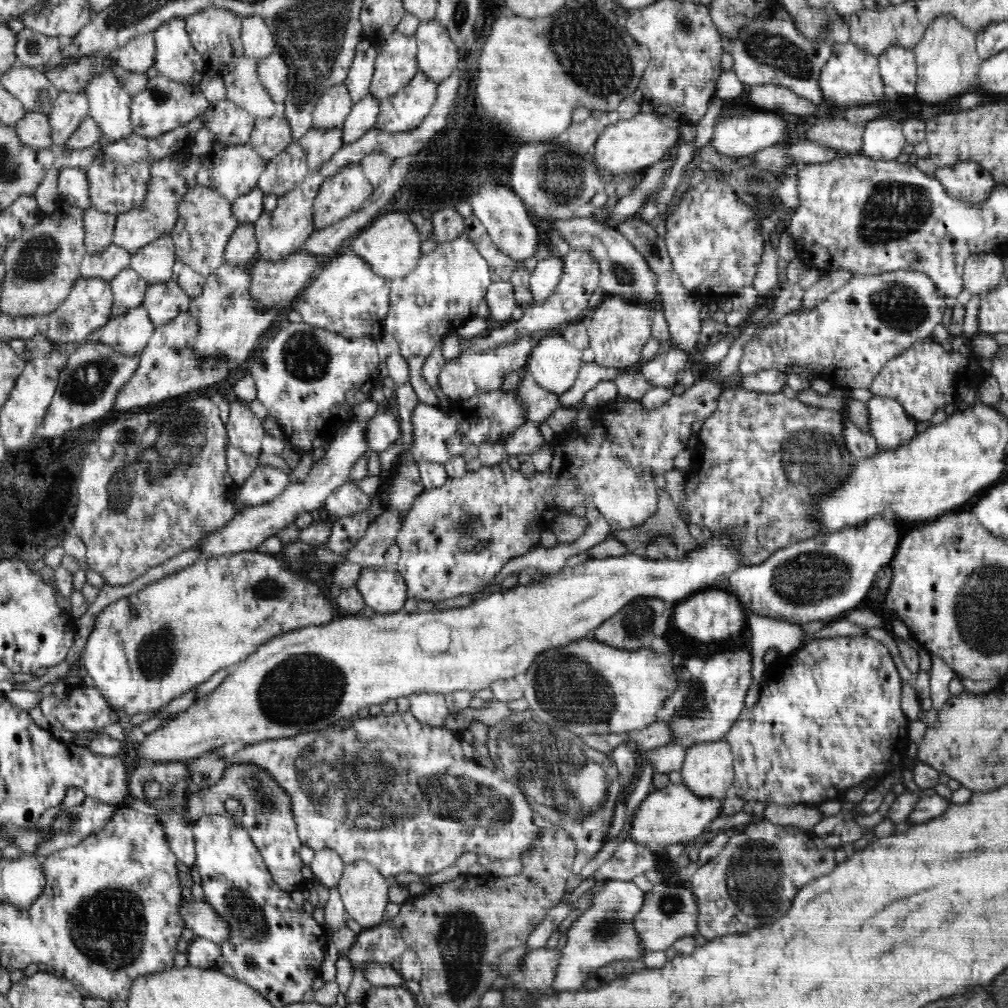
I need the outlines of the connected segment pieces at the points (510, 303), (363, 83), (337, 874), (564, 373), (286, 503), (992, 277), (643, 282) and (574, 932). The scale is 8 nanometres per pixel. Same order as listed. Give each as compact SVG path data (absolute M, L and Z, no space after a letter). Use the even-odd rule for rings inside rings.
M492 282L490 284L488 294L488 306L491 312L490 320L492 326L500 327L508 325L512 319L512 312L518 305L513 301L514 286L510 282Z
M361 39L353 64L350 66L344 82L353 103L360 102L364 96L370 93L376 54L375 47L368 40Z
M325 845L322 850L318 850L315 853L315 857L309 867L313 878L319 880L320 884L323 884L326 888L331 889L339 884L345 864L335 849L328 848Z
M550 334L540 338L540 341L532 348L532 353L526 362L525 370L528 371L538 386L545 388L548 392L562 394L570 390L578 378L580 367L583 365L582 351L568 344L560 334Z
M350 420L341 425L334 438L329 441L329 448L324 456L314 462L312 470L303 482L291 481L289 486L272 501L256 507L248 507L244 512L238 512L234 518L223 526L218 532L208 536L202 544L197 547L200 549L201 557L224 556L224 554L240 553L245 551L256 551L263 541L275 536L282 528L292 523L297 516L311 513L325 504L328 496L342 487L349 481L349 472L353 468L354 462L358 457L364 456L368 452L366 443L366 426L368 423Z
M975 253L965 260L963 285L972 295L985 295L1005 278L1005 267L998 253Z
M603 216L600 220L596 218L570 218L570 220L554 220L554 224L550 224L550 232L556 236L564 236L568 242L570 249L582 249L582 252L592 253L592 257L598 261L600 265L600 283L599 286L603 289L606 298L611 295L618 295L627 297L628 300L656 300L658 294L657 288L657 275L650 269L648 262L644 260L644 256L634 248L634 245L620 233L603 223Z
M605 881L605 887L593 896L588 910L572 923L564 935L562 954L552 986L558 991L580 990L591 972L610 964L643 959L647 954L634 923L635 916L642 910L646 893L633 881Z

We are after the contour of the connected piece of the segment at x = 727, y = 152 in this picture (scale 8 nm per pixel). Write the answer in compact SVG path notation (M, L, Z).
M754 108L749 112L732 114L730 119L716 125L711 145L718 154L736 159L740 156L749 156L769 146L780 145L780 140L786 136L788 131L788 124L783 119L781 112Z

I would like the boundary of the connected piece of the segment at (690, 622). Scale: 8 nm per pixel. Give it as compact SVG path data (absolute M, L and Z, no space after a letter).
M711 587L694 593L680 602L680 606L674 606L674 624L680 632L688 634L688 638L708 641L728 640L728 636L740 633L747 623L746 610L742 607L737 597L726 594L726 589Z

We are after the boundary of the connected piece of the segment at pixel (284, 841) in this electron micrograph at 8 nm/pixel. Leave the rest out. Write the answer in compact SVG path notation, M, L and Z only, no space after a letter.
M240 761L226 765L220 780L211 787L202 788L199 793L188 792L185 811L193 819L193 823L204 815L224 815L227 814L224 804L228 798L238 800L242 804L244 815L239 821L259 849L277 885L288 892L300 889L306 883L300 872L304 864L298 855L303 844L299 839L298 823L294 816L290 793L262 765Z

